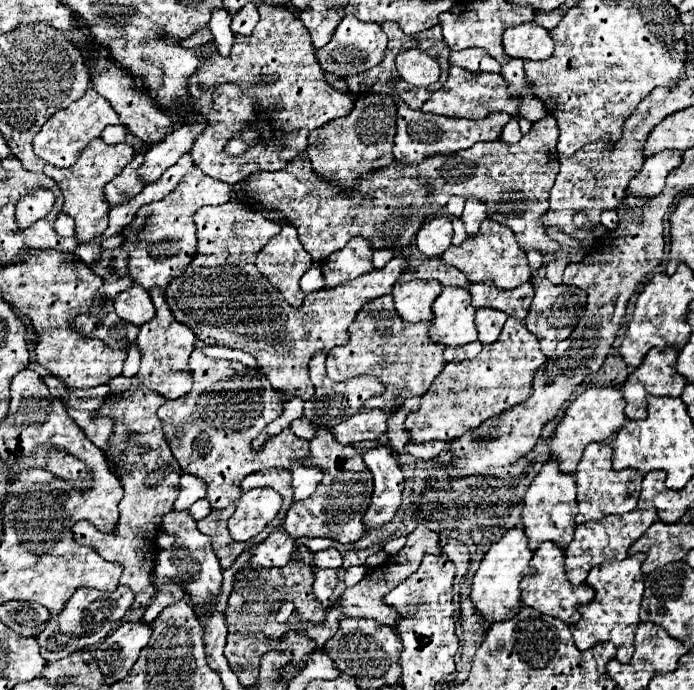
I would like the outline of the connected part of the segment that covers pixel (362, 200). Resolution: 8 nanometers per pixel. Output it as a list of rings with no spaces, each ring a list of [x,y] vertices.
[[[547,116],[533,124],[529,134],[525,134],[515,146],[509,146],[501,140],[495,142],[479,142],[467,150],[459,150],[455,154],[433,154],[419,164],[405,164],[405,162],[391,162],[385,168],[375,172],[367,172],[355,180],[353,188],[341,188],[337,182],[319,176],[307,152],[297,154],[283,170],[277,172],[253,172],[247,178],[245,194],[265,206],[267,210],[277,210],[283,214],[283,220],[297,228],[299,240],[313,258],[313,262],[325,260],[329,254],[341,250],[351,238],[361,236],[369,242],[373,250],[379,248],[405,248],[411,246],[413,236],[421,230],[425,220],[439,212],[447,204],[451,196],[463,198],[477,198],[479,202],[487,204],[487,214],[491,220],[505,224],[513,230],[517,242],[523,250],[539,250],[541,254],[549,254],[559,250],[559,244],[545,234],[545,226],[539,224],[539,218],[549,208],[549,192],[559,174],[559,158],[557,158],[557,124],[553,116]]]

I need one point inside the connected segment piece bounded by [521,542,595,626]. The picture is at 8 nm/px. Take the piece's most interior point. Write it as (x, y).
(548, 591)

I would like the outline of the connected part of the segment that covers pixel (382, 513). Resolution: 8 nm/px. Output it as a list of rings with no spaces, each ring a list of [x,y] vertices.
[[[373,448],[373,452],[363,452],[363,460],[373,474],[375,490],[371,504],[363,516],[365,530],[381,528],[393,520],[401,506],[401,492],[405,476],[399,468],[397,458],[387,452],[387,448]]]

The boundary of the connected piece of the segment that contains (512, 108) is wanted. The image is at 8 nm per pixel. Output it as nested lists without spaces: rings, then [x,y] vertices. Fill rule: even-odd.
[[[451,66],[443,88],[433,92],[421,110],[431,112],[431,114],[441,114],[447,118],[477,120],[477,118],[489,116],[493,110],[503,110],[503,112],[509,112],[511,116],[517,116],[517,106],[519,106],[519,100],[511,98],[509,88],[501,74],[473,74],[465,68]]]

